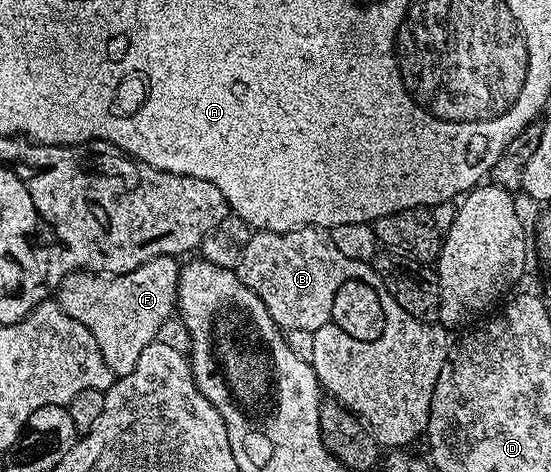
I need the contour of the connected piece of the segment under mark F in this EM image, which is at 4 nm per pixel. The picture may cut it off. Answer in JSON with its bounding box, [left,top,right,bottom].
[58,255,181,377]

